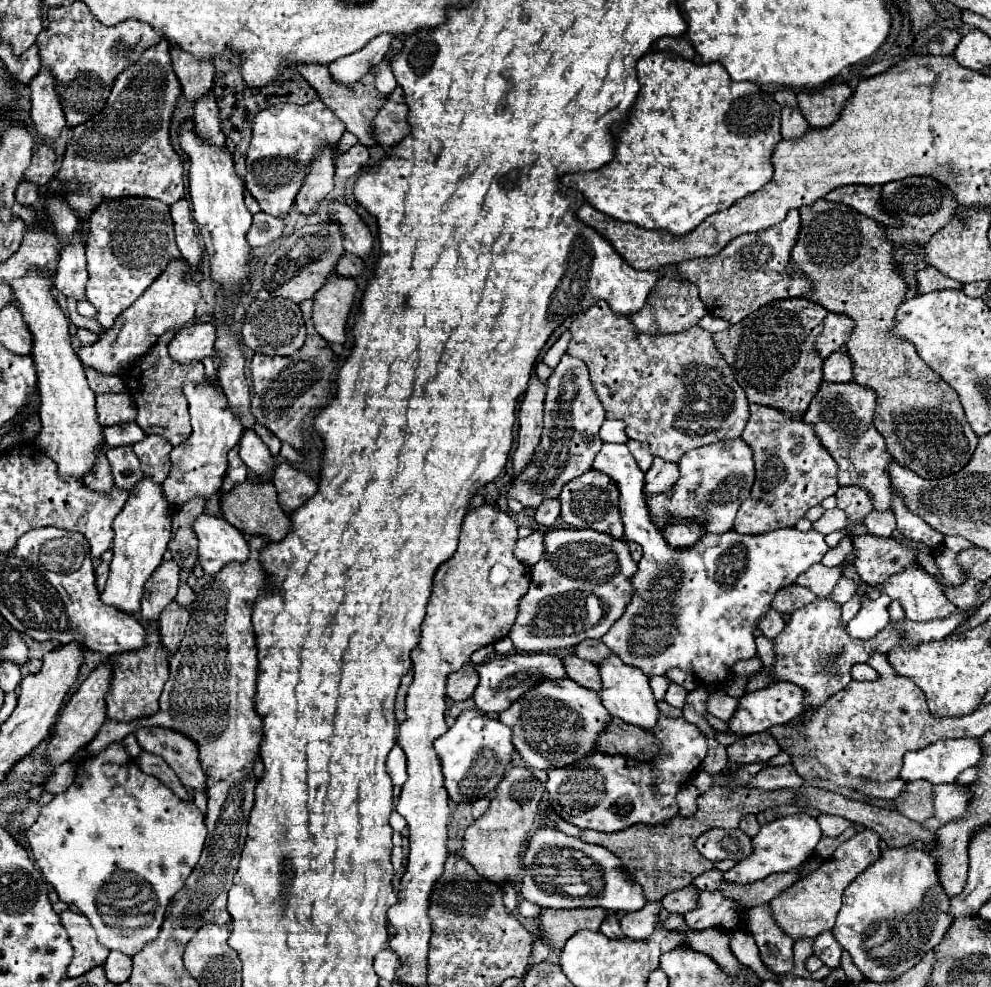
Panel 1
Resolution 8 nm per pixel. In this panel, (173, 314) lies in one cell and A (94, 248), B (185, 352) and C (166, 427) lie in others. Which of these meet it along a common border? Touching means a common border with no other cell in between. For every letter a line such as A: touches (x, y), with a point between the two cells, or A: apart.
A: touches (143, 292)
B: touches (186, 326)
C: touches (149, 348)

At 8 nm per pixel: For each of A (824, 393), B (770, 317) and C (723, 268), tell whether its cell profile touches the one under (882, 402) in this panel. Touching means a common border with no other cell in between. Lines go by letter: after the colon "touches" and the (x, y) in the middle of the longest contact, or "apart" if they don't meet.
A: touches (873, 415)
B: touches (817, 304)
C: touches (790, 257)

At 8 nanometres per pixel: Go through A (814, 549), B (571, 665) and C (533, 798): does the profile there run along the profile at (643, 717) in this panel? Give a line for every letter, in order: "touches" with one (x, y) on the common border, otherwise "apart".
A: touches (630, 664)
B: touches (598, 677)
C: apart

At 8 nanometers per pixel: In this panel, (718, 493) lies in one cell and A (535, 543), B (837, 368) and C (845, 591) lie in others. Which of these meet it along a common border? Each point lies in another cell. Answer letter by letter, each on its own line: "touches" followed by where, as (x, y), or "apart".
A: apart
B: apart
C: apart

